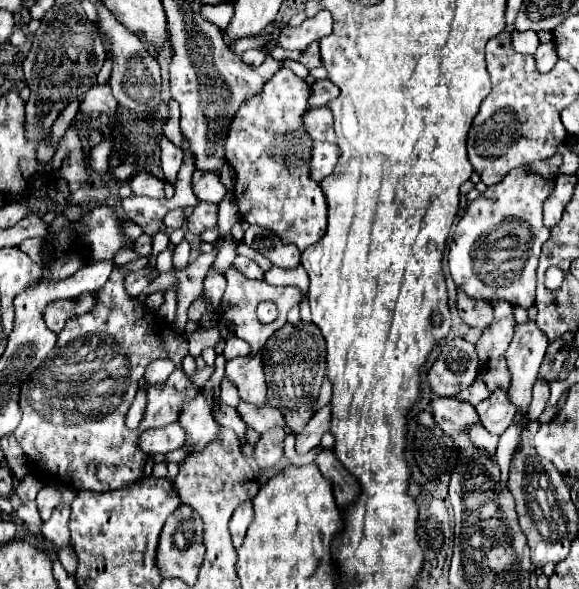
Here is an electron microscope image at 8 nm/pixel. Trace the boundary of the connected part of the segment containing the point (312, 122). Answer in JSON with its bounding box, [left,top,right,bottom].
[306,106,336,142]

